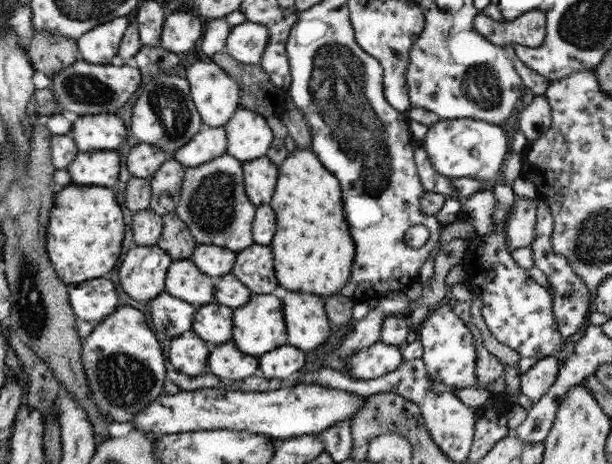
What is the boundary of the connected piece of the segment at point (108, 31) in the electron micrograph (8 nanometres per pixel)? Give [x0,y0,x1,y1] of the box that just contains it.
[77,16,129,64]

